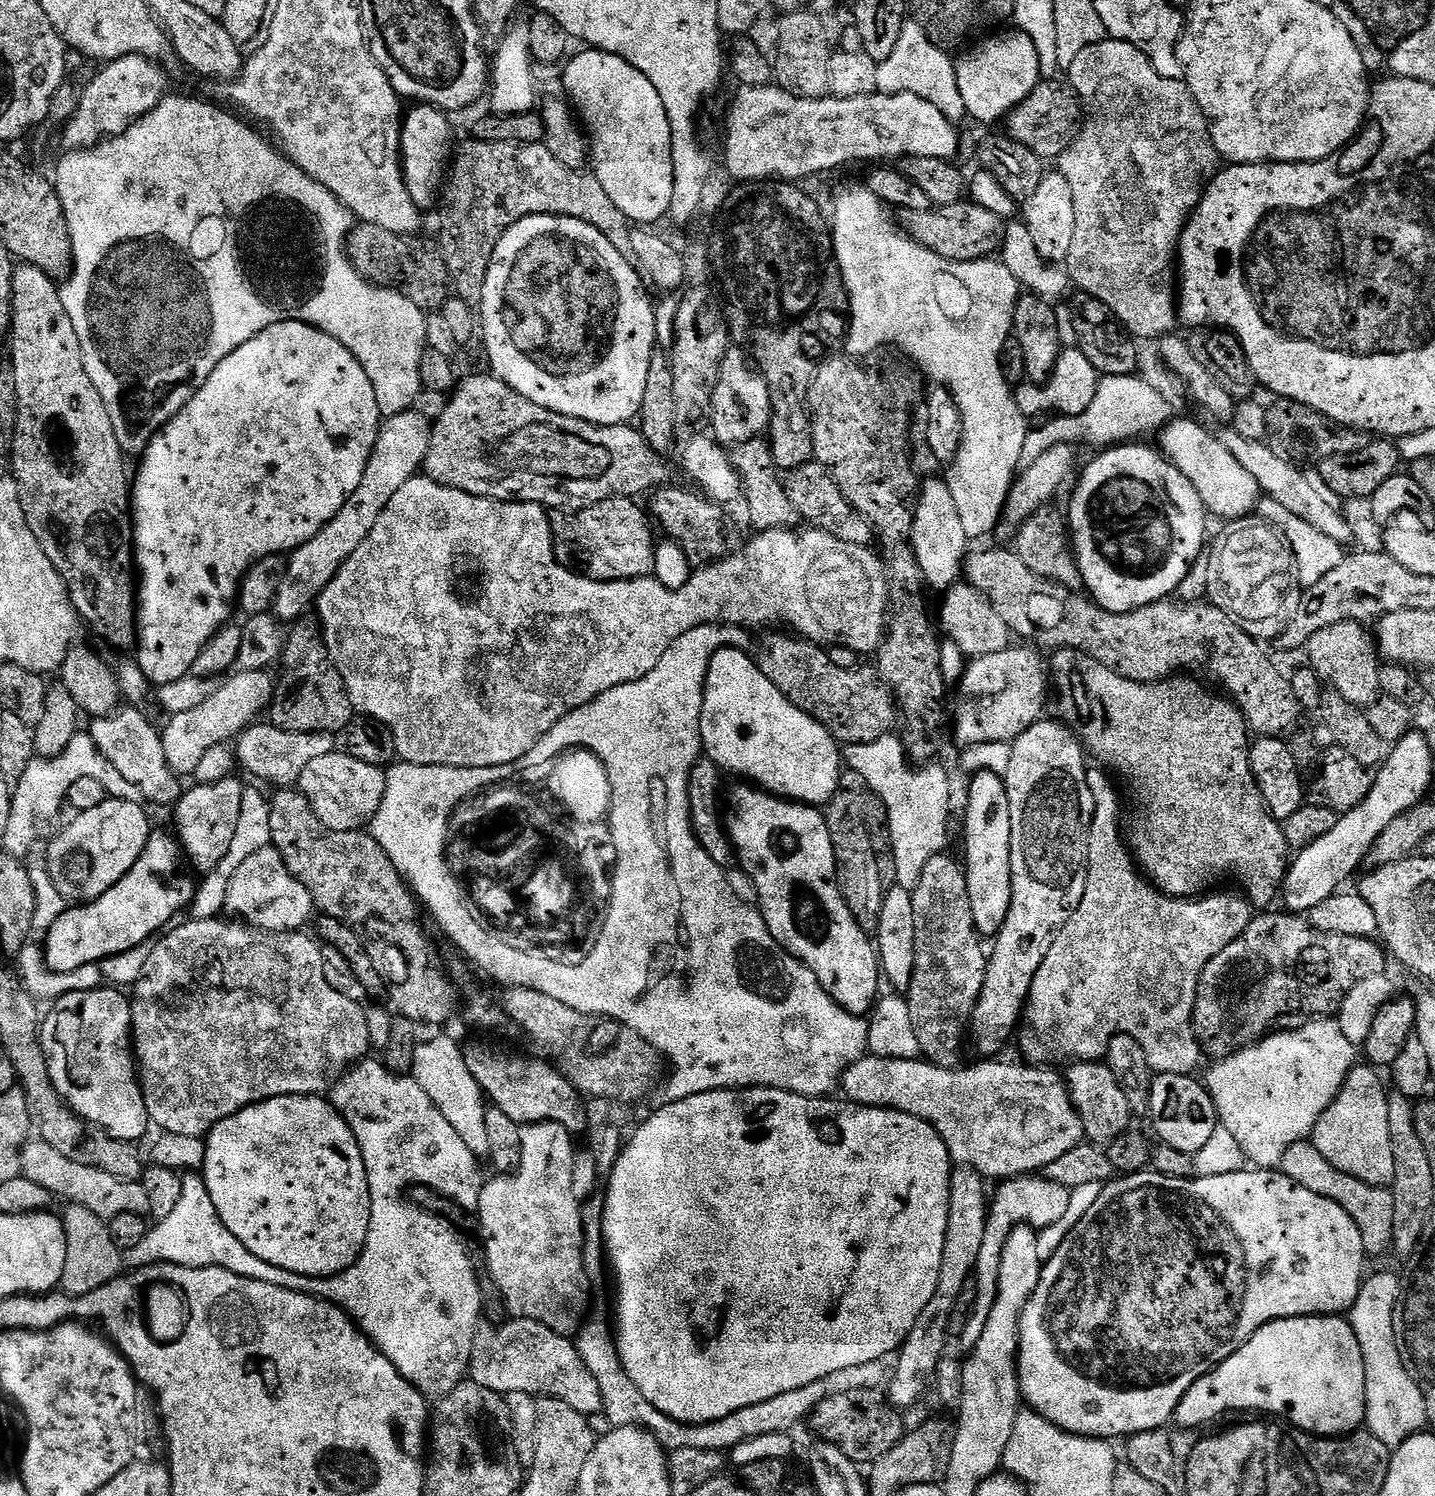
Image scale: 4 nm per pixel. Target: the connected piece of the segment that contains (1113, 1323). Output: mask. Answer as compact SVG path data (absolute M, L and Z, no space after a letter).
M1151 1170L1121 1175L1104 1184L1098 1202L1094 1202L1094 1206L1082 1214L1082 1222L1066 1234L1062 1246L1054 1250L1054 1258L1043 1261L1040 1281L1030 1302L1026 1302L1020 1319L1020 1353L1016 1365L1023 1403L1067 1432L1105 1442L1115 1441L1115 1436L1127 1438L1146 1430L1163 1428L1175 1417L1186 1390L1190 1390L1198 1378L1234 1355L1264 1324L1295 1316L1347 1313L1358 1298L1360 1285L1366 1276L1364 1260L1362 1234L1358 1234L1358 1226L1354 1226L1354 1218L1350 1218L1338 1202L1330 1202L1330 1198L1322 1198L1322 1194L1306 1190L1306 1186L1298 1186L1279 1170L1245 1170L1187 1180L1166 1178Z

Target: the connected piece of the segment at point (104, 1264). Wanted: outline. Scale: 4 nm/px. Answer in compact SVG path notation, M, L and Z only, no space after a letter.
M68 1204L65 1209L62 1219L66 1230L66 1266L62 1269L60 1288L70 1296L85 1296L121 1275L124 1258L120 1248L114 1246L114 1238L110 1238L106 1221L94 1210L77 1204Z

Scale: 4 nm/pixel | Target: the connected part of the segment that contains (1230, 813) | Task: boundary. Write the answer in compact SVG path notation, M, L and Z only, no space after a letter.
M1061 648L1053 651L1051 656L1050 692L1053 697L1056 695L1056 705L1053 708L1051 705L1050 708L1051 715L1065 728L1072 731L1073 736L1080 741L1085 753L1091 759L1093 756L1102 767L1112 768L1113 774L1128 787L1128 796L1132 799L1132 821L1126 826L1123 825L1122 832L1126 837L1126 847L1133 861L1138 865L1139 871L1165 896L1173 898L1196 898L1209 890L1215 889L1212 887L1215 884L1222 883L1223 880L1233 880L1241 888L1237 889L1257 909L1267 909L1271 905L1268 903L1275 896L1277 899L1278 893L1281 891L1286 871L1284 855L1289 855L1290 849L1284 840L1281 821L1273 820L1268 815L1268 809L1264 807L1264 799L1252 782L1252 771L1248 765L1250 736L1246 731L1244 718L1241 716L1239 709L1234 707L1231 699L1225 698L1223 695L1220 695L1221 697L1211 696L1202 685L1195 684L1192 680L1180 680L1184 678L1172 678L1167 682L1157 682L1155 684L1139 684L1133 680L1122 678L1114 670L1094 662L1094 658L1076 652L1072 648Z

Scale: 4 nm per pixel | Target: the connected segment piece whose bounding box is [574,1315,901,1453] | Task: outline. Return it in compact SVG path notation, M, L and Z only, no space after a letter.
M593 1315L580 1329L574 1343L576 1349L580 1351L582 1362L586 1362L590 1374L594 1374L602 1390L603 1415L608 1416L609 1425L612 1428L645 1428L660 1441L662 1447L669 1453L687 1449L727 1453L734 1446L742 1442L750 1442L750 1438L759 1438L762 1434L791 1433L792 1428L803 1419L805 1421L813 1409L817 1408L827 1397L854 1389L885 1389L893 1380L894 1374L897 1373L901 1357L899 1351L894 1350L858 1368L839 1371L827 1375L824 1379L819 1379L818 1382L799 1387L798 1390L778 1394L778 1398L766 1398L766 1402L754 1402L754 1406L742 1406L742 1410L734 1410L734 1414L726 1414L726 1418L721 1420L693 1426L679 1424L678 1421L662 1414L662 1410L650 1406L646 1398L642 1398L642 1390L638 1390L634 1382L630 1382L630 1374L626 1374L622 1366L622 1358L616 1345L616 1333L609 1317L607 1320L604 1316L595 1316Z

